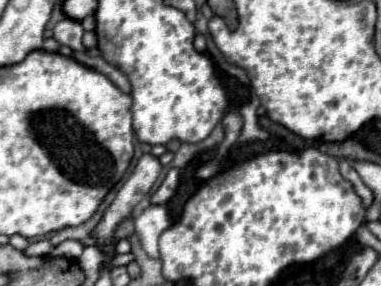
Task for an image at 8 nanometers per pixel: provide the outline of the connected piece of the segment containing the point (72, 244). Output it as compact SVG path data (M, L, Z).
M66 240L66 242L62 242L62 244L58 244L48 256L64 256L64 258L78 258L80 254L82 254L82 250L84 250L84 246L80 244L80 242L76 242L76 240Z

